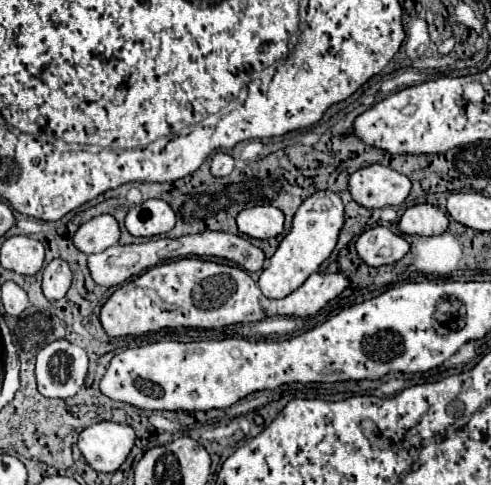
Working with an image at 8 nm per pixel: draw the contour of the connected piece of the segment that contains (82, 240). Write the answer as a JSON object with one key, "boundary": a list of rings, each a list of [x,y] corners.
{"boundary":[[[98,215],[84,225],[74,235],[74,245],[90,255],[90,253],[100,253],[112,245],[116,245],[120,239],[120,225],[112,215]]]}

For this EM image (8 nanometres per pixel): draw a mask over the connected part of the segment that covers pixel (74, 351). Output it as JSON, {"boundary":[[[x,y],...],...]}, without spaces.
{"boundary":[[[54,341],[46,345],[36,357],[38,391],[44,397],[68,399],[84,385],[88,371],[88,355],[84,349],[68,343]]]}

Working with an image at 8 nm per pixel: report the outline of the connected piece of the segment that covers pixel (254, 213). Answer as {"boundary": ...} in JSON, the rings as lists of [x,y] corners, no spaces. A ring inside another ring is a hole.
{"boundary":[[[262,205],[240,211],[236,217],[238,229],[254,239],[278,237],[284,231],[284,213],[278,207]]]}

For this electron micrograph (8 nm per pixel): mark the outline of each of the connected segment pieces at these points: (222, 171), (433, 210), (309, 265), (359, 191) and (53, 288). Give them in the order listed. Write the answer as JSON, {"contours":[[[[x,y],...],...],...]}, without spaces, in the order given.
{"contours":[[[[216,153],[214,159],[212,159],[210,171],[212,171],[212,175],[216,175],[216,177],[226,177],[226,175],[232,173],[234,163],[236,163],[236,161],[234,161],[232,155],[228,155],[228,153]]],[[[430,203],[408,207],[398,223],[400,231],[406,235],[440,235],[448,225],[448,215]]],[[[316,191],[314,195],[310,195],[296,211],[292,229],[278,245],[278,251],[270,259],[270,267],[266,267],[258,279],[258,287],[262,289],[262,293],[268,299],[282,299],[294,293],[332,255],[342,227],[344,227],[344,203],[340,195],[332,191]]],[[[368,165],[350,175],[350,193],[356,203],[368,209],[400,205],[412,189],[412,181],[384,165]]],[[[54,259],[50,261],[44,269],[42,269],[42,291],[48,299],[56,301],[56,299],[62,299],[68,289],[70,289],[70,283],[72,283],[72,271],[70,267],[66,265],[66,261],[62,259]]]]}

